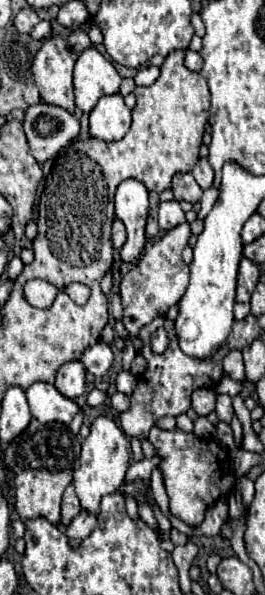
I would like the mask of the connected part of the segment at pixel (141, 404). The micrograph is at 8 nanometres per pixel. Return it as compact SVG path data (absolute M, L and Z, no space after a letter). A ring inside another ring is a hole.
M163 316L155 318L151 324L147 324L141 332L139 338L143 340L143 350L141 356L147 358L147 370L137 378L137 388L131 394L131 408L127 412L121 414L121 430L127 436L135 436L139 440L145 440L151 426L161 418L161 416L179 416L183 412L187 412L191 408L191 392L195 388L203 388L203 386L217 386L217 382L223 378L223 368L221 362L227 354L225 348L221 348L217 354L213 354L211 358L205 360L197 360L197 358L189 358L181 352L179 344L177 344L177 336L173 330L173 320L167 320ZM157 328L165 328L171 342L167 346L167 350L163 354L153 354L151 352L151 334Z

